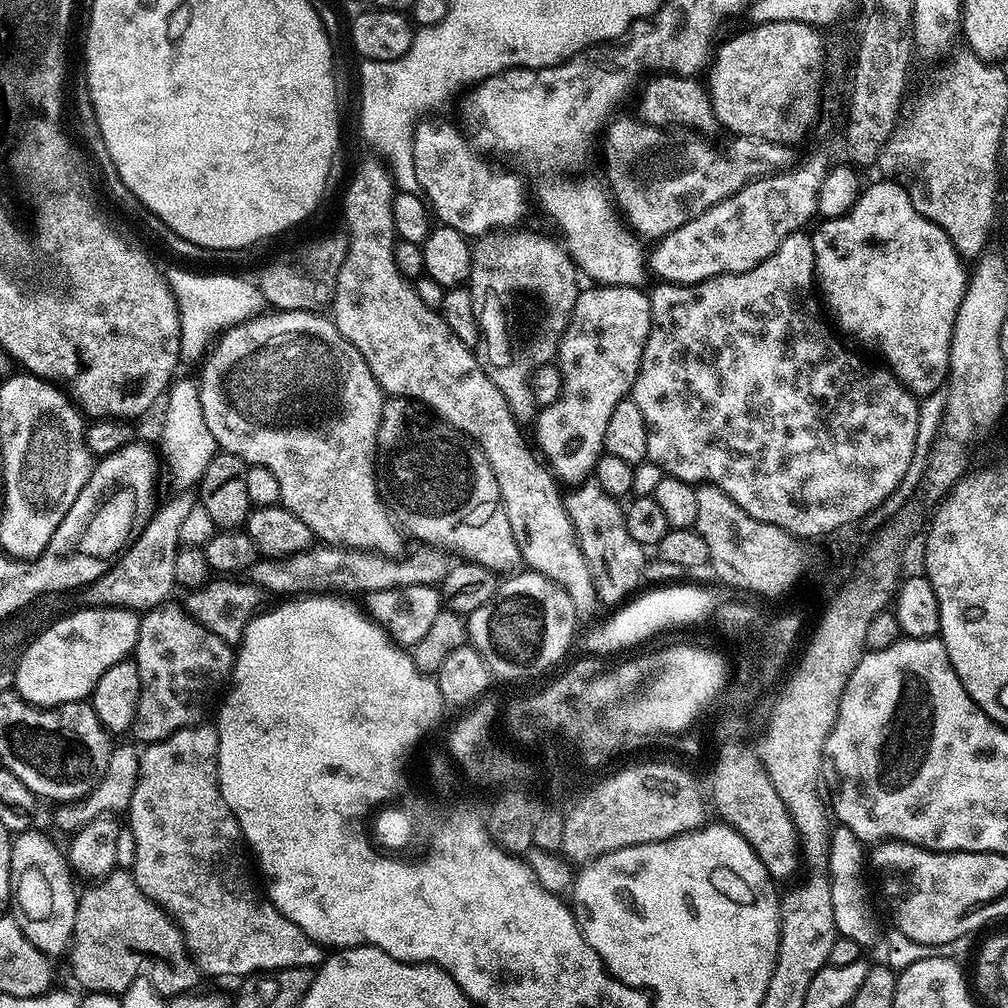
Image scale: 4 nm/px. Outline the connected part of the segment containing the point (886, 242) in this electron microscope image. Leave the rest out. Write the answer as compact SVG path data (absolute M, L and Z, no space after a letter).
M885 178L877 184L872 184L863 189L860 197L856 199L854 206L844 216L839 216L833 220L824 220L821 228L817 232L811 233L812 245L814 246L814 262L816 270L814 273L815 283L818 285L819 295L822 297L823 303L832 311L831 319L836 319L835 327L837 329L844 328L843 335L845 337L853 336L860 344L865 344L868 348L880 352L880 356L885 365L896 375L897 380L917 398L923 398L941 391L945 387L948 378L948 367L950 366L950 350L952 349L952 331L954 330L954 322L956 315L960 309L960 303L964 297L964 292L968 289L969 273L964 272L965 261L959 252L950 242L947 234L941 230L934 222L930 222L926 218L922 218L922 214L918 214L918 210L914 210L914 202L910 202L908 197L908 189L899 182L893 182L891 179Z

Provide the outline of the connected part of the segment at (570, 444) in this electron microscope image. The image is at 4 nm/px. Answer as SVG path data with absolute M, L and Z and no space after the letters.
M585 287L577 298L568 328L560 340L558 349L558 371L562 381L560 397L553 404L543 405L534 418L536 444L540 447L539 455L546 461L547 467L565 485L568 483L568 486L575 486L589 479L596 471L598 458L605 455L604 439L610 414L614 414L614 406L618 406L618 402L629 399L640 369L644 347L652 329L652 301L645 293L643 296L640 288L588 287L592 288Z

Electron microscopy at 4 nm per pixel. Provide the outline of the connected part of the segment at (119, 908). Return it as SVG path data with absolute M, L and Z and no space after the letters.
M114 870L93 884L96 885L85 896L83 893L77 899L74 934L70 945L72 976L84 987L83 991L122 994L134 981L143 979L150 981L165 998L195 989L195 984L202 980L202 976L184 943L184 935L171 916L137 886L131 871Z

